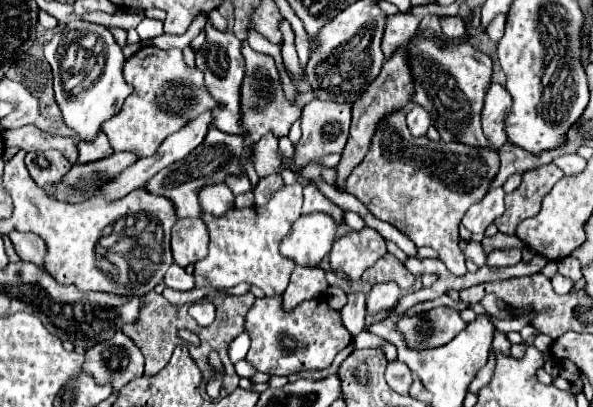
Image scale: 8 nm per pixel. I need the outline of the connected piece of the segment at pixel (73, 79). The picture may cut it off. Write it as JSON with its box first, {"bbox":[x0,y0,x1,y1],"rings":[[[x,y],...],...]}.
{"bbox":[43,20,133,142],"rings":[[[75,20],[63,26],[43,48],[45,60],[53,70],[53,90],[57,106],[63,114],[63,122],[75,130],[75,136],[83,142],[93,142],[101,124],[117,114],[125,98],[133,92],[133,86],[123,78],[125,56],[121,46],[111,36],[109,28]]]}

